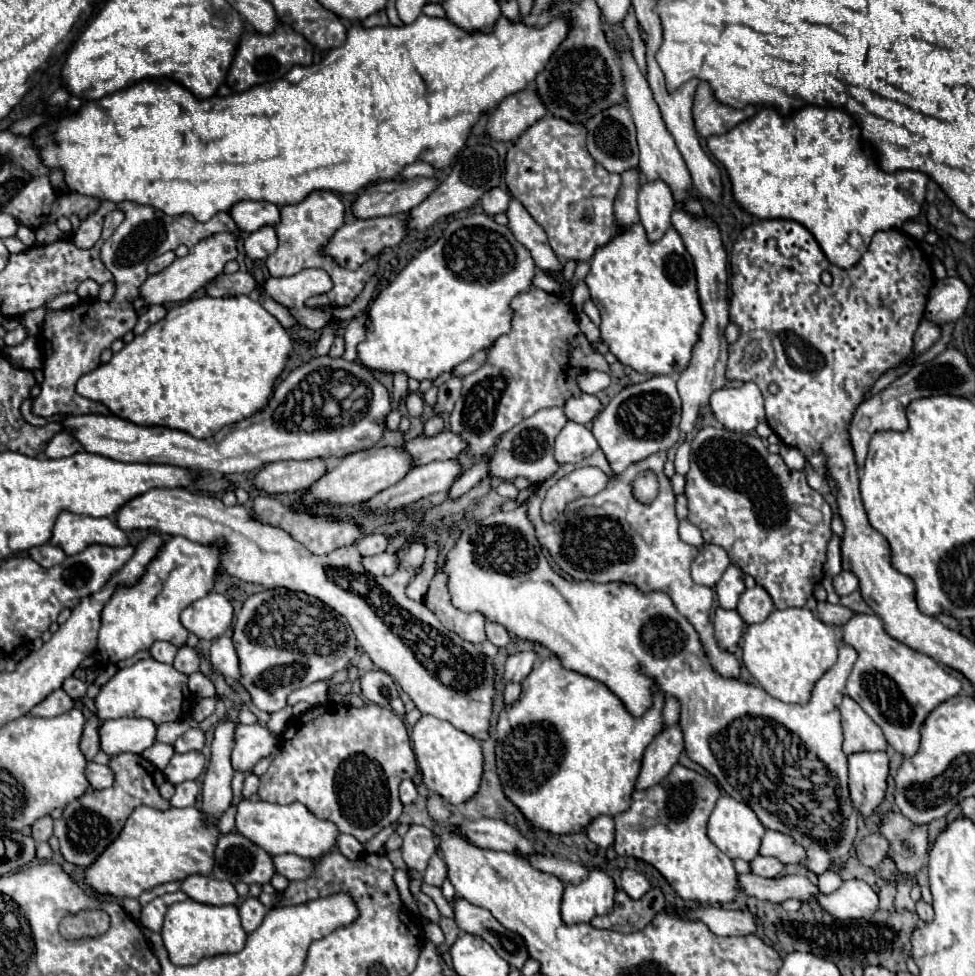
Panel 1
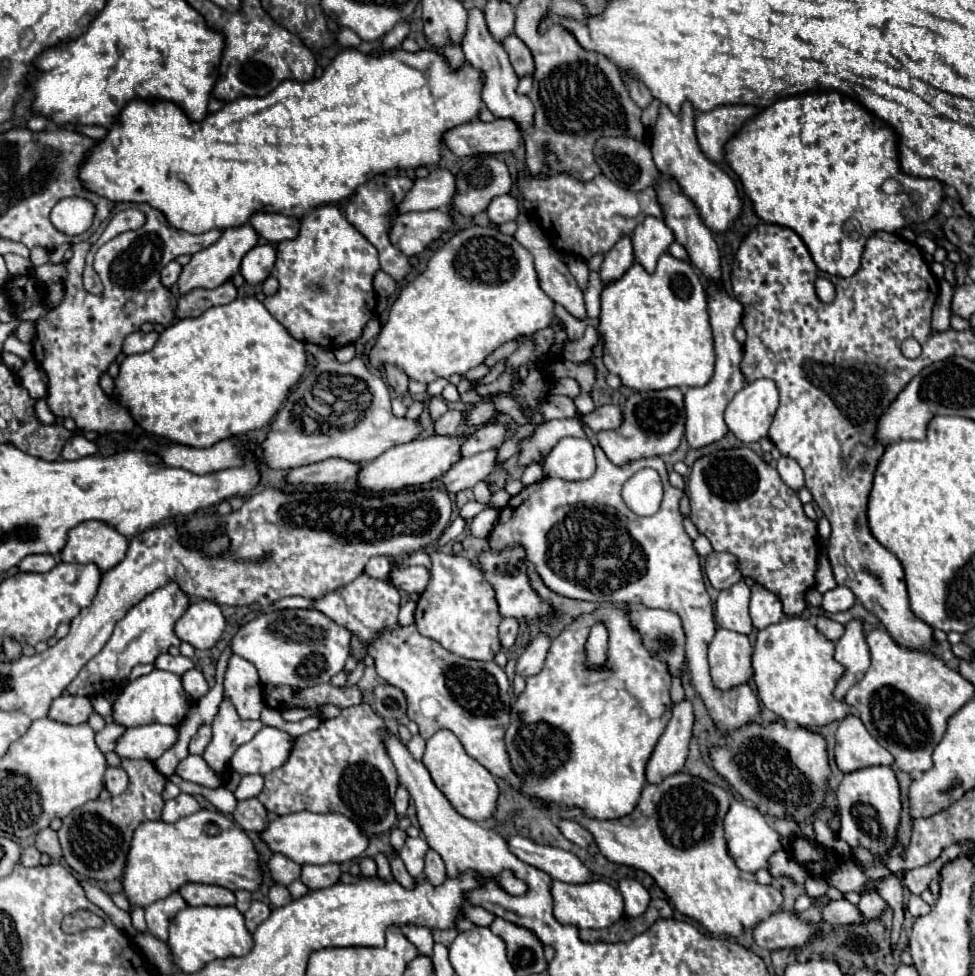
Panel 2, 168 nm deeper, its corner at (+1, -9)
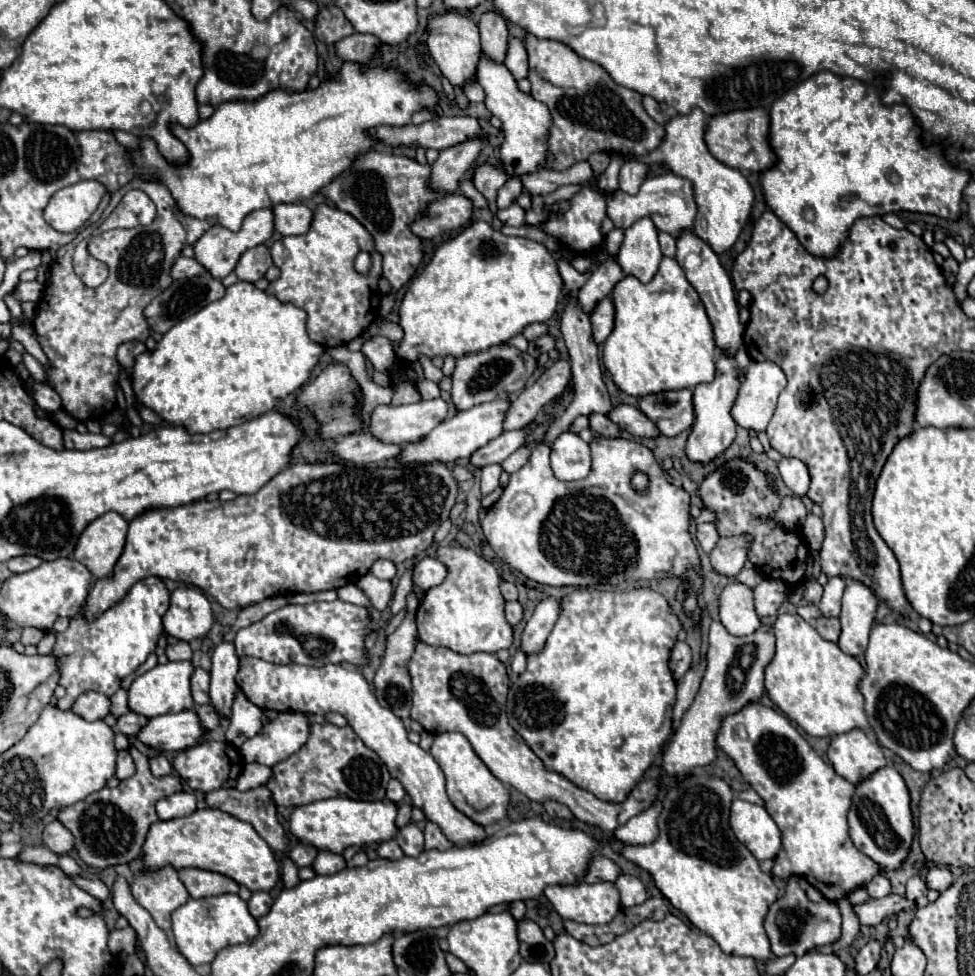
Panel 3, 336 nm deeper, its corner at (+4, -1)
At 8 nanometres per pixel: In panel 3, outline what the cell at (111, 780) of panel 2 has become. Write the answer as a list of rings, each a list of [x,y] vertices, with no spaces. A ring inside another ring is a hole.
[[[124,750],[124,752],[118,752],[118,758],[116,758],[116,778],[118,780],[126,780],[134,774],[134,762],[130,758],[130,754]]]

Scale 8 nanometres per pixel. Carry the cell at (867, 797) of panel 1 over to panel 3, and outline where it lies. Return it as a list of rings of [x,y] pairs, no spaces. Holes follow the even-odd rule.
[[[892,764],[876,770],[860,784],[856,784],[856,790],[852,794],[852,806],[848,812],[848,828],[854,846],[886,870],[896,870],[900,862],[908,856],[914,836],[910,794],[900,772]]]

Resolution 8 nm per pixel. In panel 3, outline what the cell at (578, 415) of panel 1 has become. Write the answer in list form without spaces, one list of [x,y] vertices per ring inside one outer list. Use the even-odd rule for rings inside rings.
[[[628,404],[612,406],[612,410],[606,414],[614,424],[622,426],[622,430],[634,434],[634,436],[658,436],[658,430],[654,422],[650,422],[638,408]]]

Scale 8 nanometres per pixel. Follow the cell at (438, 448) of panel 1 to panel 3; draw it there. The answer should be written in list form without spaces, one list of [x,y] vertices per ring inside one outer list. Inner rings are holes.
[[[558,360],[558,362],[550,364],[548,368],[544,368],[540,378],[530,382],[522,390],[522,394],[518,394],[510,402],[510,408],[504,418],[504,432],[518,430],[518,428],[524,428],[526,424],[534,422],[536,414],[548,402],[552,402],[558,394],[562,394],[568,380],[570,380],[570,362]]]

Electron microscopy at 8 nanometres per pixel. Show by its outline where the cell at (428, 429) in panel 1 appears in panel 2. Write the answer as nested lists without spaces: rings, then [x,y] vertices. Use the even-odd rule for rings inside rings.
[[[447,410],[437,422],[435,422],[435,432],[437,434],[455,434],[459,424],[463,420],[463,414],[459,410]]]

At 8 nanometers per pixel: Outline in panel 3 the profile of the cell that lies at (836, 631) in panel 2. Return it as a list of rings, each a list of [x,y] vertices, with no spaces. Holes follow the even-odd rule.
[[[820,616],[820,618],[816,620],[816,630],[818,630],[818,634],[820,634],[822,638],[836,642],[836,640],[838,640],[838,634],[840,634],[840,622],[838,622],[838,618]]]

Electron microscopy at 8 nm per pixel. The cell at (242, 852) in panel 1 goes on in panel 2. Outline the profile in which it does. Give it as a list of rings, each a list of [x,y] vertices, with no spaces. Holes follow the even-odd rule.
[[[273,854],[273,858],[269,860],[269,872],[277,884],[289,886],[293,880],[301,876],[301,864],[289,860],[283,854]]]

